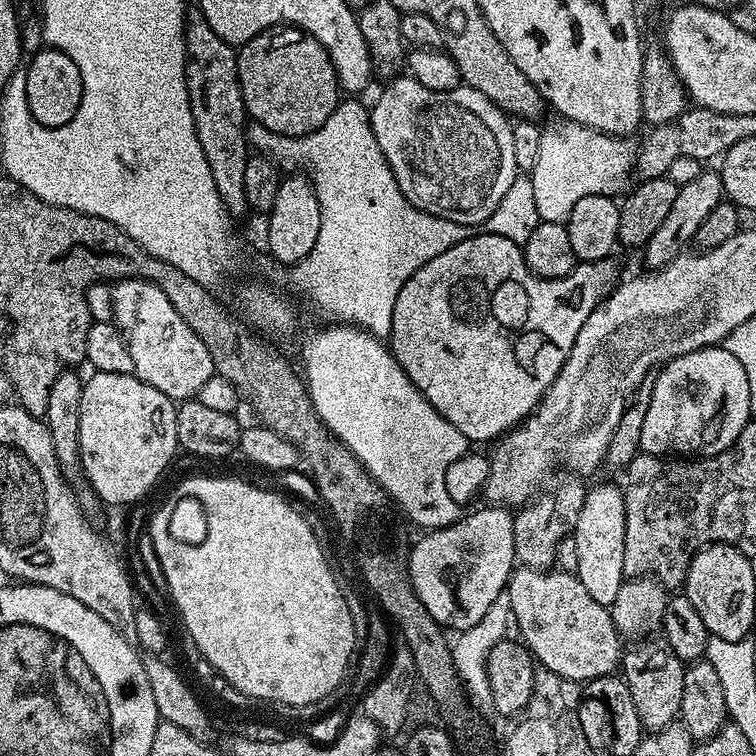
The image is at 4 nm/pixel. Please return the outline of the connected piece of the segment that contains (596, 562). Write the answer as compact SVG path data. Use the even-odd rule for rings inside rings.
M612 484L589 487L584 494L582 514L578 514L578 526L574 533L576 540L576 568L574 574L590 590L594 602L610 606L618 590L625 582L624 575L624 531L626 510L624 493Z

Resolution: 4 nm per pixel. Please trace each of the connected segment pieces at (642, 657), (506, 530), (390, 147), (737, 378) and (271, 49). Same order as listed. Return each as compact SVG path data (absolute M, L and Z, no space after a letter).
M644 638L629 648L632 649L622 656L622 679L630 686L630 698L634 698L641 725L648 732L656 732L679 717L686 664L668 649L662 638Z
M484 506L477 512L461 515L446 528L437 528L423 533L424 536L408 552L408 577L414 586L414 594L430 610L430 618L438 622L445 630L456 628L462 633L480 622L486 610L494 603L494 598L502 594L508 587L508 580L513 574L517 563L514 550L513 513L504 506Z
M410 74L397 75L389 84L392 85L377 98L376 105L371 105L370 119L374 130L374 138L398 182L402 194L415 208L434 214L438 218L446 218L450 222L462 222L473 226L483 225L484 220L490 218L490 214L494 214L494 210L502 202L506 190L510 190L510 186L516 181L518 175L518 169L514 162L514 134L509 117L500 111L498 105L490 102L490 98L486 98L486 94L467 86L451 88L449 92L431 92L429 88L422 86L422 82L418 82Z
M713 346L676 356L659 369L654 394L650 398L650 410L646 410L646 422L642 422L640 452L665 458L713 456L726 450L740 437L753 412L746 370L742 370L742 362L738 362L730 350L723 346Z
M273 26L265 32L259 32L253 40L239 45L236 52L237 78L241 86L242 102L247 115L256 119L268 134L277 136L305 136L330 114L334 114L336 105L342 99L342 89L334 66L326 54L326 50L308 32L291 26Z

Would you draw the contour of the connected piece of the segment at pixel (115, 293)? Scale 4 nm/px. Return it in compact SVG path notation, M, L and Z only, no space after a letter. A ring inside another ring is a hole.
M117 280L112 288L112 319L124 333L130 358L134 358L134 374L142 382L154 386L173 402L193 399L206 378L214 374L210 350L202 346L202 338L182 322L178 310L170 306L170 298L148 280Z

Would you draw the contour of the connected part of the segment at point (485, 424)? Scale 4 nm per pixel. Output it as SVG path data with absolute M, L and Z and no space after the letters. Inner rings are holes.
M480 230L470 238L458 242L458 246L450 246L438 258L430 258L426 266L422 266L408 279L406 286L398 294L398 302L394 302L394 316L392 318L392 334L390 337L390 347L392 357L402 366L402 370L414 382L414 386L450 422L459 432L468 439L469 442L476 440L495 441L497 438L509 432L516 425L521 424L529 414L540 404L541 398L548 387L558 378L558 370L566 362L566 358L571 354L574 346L574 338L578 338L578 330L582 330L582 322L590 318L590 314L600 305L600 301L616 287L618 275L616 276L615 259L597 260L595 262L577 263L576 269L570 274L566 274L557 280L542 280L532 273L524 261L524 250L521 245L510 242L510 238L502 238L498 234Z

